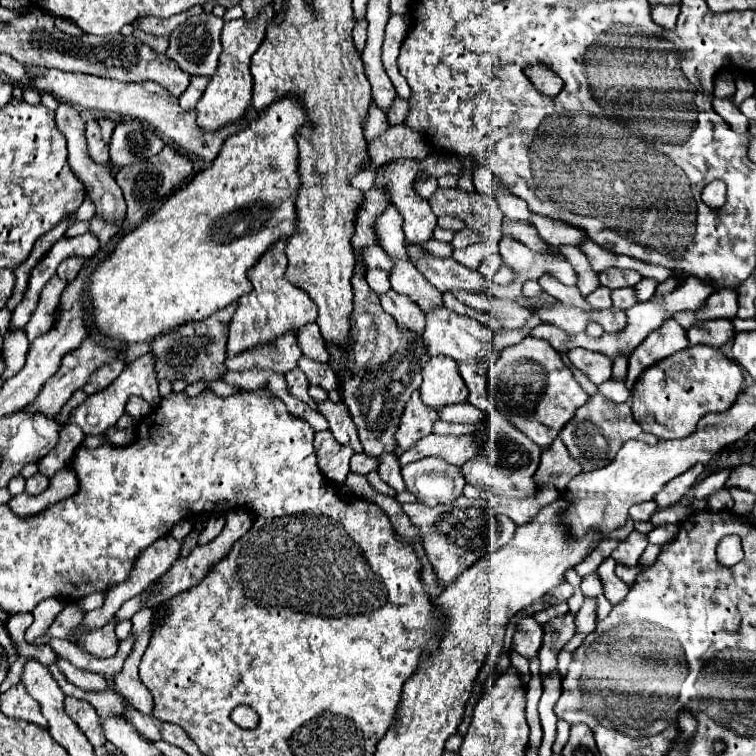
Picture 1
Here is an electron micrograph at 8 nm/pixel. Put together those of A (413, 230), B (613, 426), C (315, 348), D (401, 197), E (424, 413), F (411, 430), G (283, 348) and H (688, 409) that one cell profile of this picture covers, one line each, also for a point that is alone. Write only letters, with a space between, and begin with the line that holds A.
A D
B
C
E F
G
H

